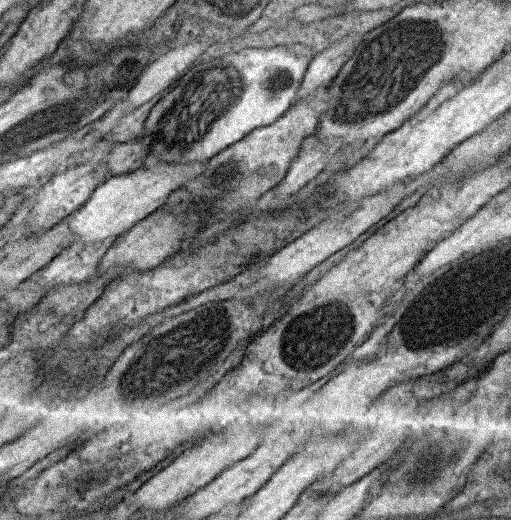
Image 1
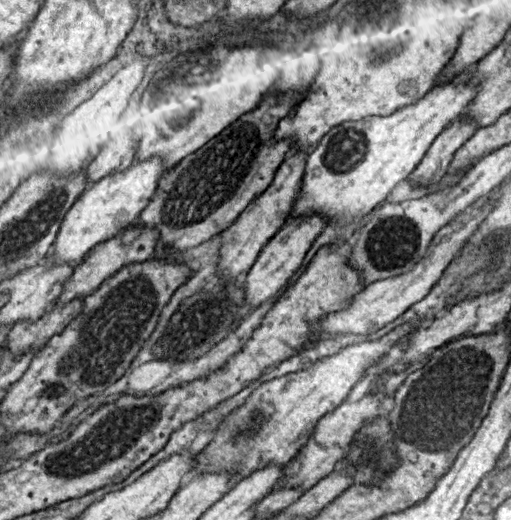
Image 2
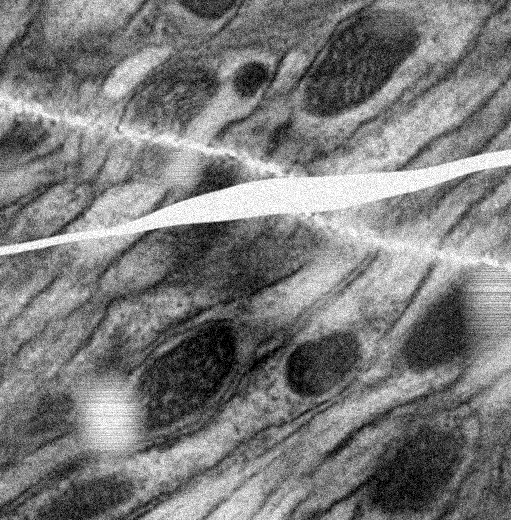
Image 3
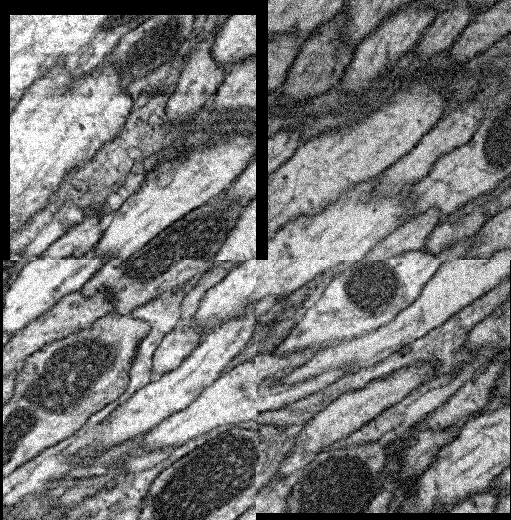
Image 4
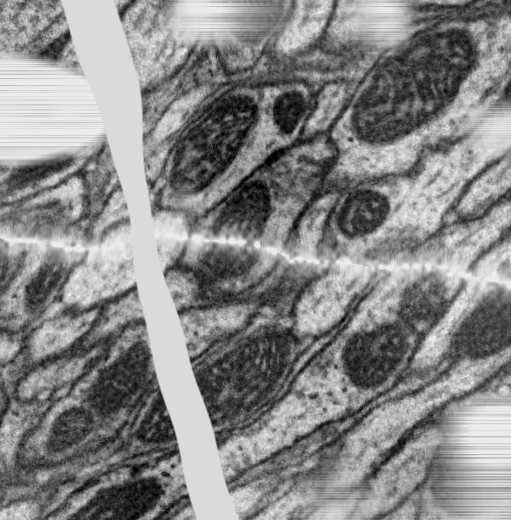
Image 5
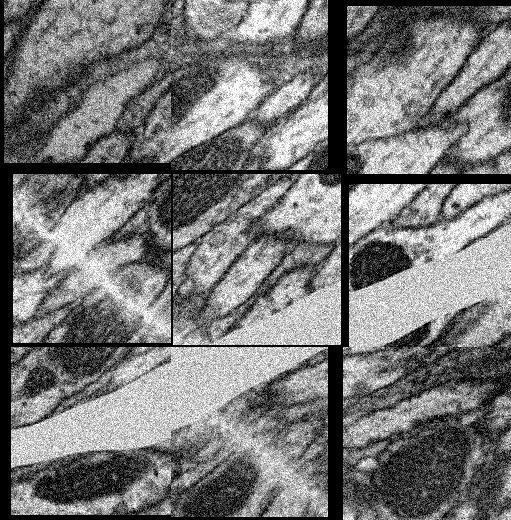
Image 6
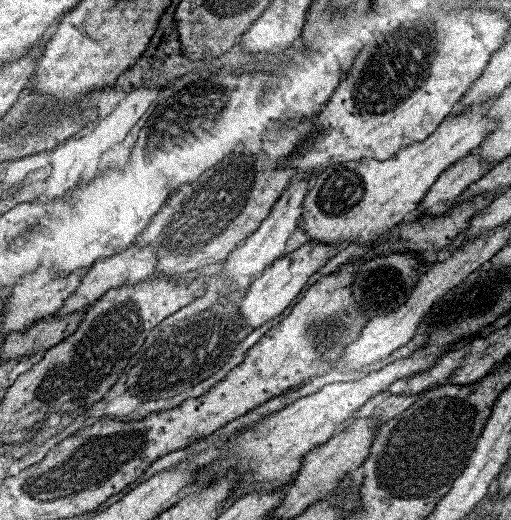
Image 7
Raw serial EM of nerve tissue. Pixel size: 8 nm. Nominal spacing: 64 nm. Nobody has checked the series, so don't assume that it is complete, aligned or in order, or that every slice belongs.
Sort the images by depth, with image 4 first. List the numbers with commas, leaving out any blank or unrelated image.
4, 6, 2, 7, 5, 3, 1

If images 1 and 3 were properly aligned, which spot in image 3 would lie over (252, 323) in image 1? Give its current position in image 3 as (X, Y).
(257, 348)

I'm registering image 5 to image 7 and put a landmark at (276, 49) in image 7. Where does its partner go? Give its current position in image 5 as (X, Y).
(291, 66)

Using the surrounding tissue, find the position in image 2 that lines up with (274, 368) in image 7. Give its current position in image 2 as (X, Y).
(290, 330)

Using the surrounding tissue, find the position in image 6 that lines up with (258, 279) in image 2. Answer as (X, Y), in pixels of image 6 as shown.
(237, 278)

